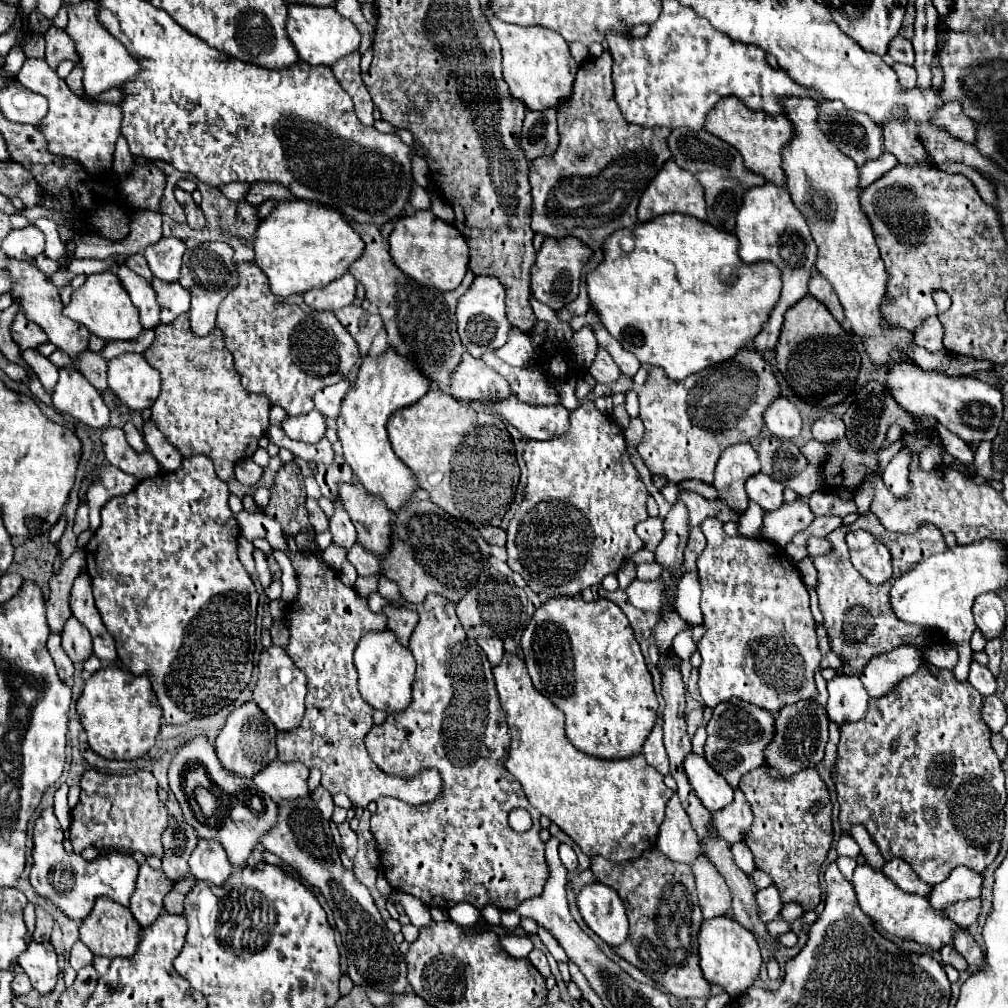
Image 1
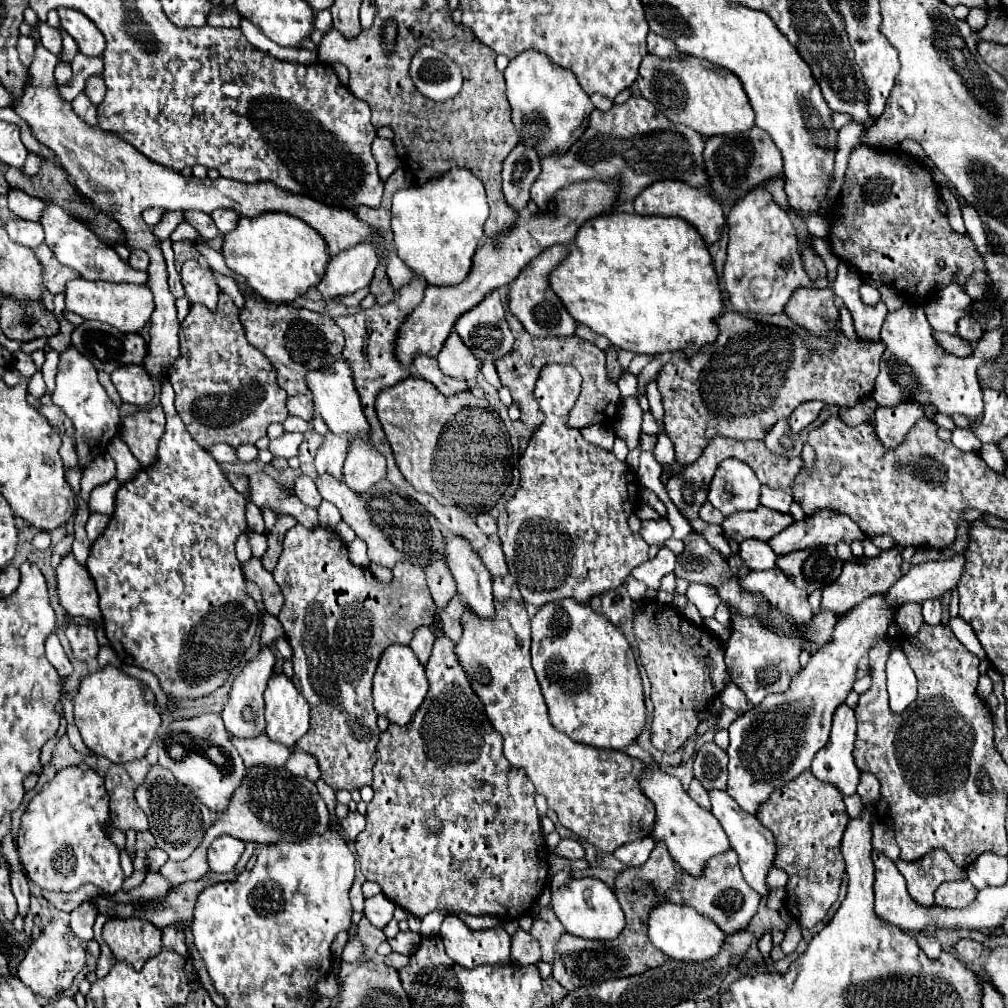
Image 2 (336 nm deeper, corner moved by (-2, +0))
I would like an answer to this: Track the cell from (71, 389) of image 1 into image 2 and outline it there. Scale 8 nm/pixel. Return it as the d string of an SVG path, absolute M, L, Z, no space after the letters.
M69 345L59 355L59 369L55 377L55 391L53 391L53 403L63 409L63 413L73 421L75 425L75 445L79 455L79 465L85 467L89 461L93 461L97 455L101 455L109 443L109 439L119 431L119 409L109 399L101 383L97 381L97 371L83 357L73 345Z

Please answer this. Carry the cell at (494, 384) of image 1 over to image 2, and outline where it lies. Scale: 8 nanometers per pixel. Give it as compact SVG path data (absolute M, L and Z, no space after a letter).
M455 331L445 341L437 361L443 373L455 379L463 379L463 381L475 381L481 371L481 361L473 357L471 349L463 345L461 337Z

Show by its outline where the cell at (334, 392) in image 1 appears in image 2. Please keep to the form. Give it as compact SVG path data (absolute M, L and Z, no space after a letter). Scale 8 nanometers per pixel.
M295 395L295 397L289 397L287 399L287 409L291 415L297 415L305 421L311 421L313 419L313 413L315 413L315 405L311 401L309 395Z

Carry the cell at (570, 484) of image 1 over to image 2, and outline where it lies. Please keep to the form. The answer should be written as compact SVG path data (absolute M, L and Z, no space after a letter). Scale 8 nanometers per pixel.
M545 365L541 369L535 383L535 399L545 413L545 421L533 431L529 445L519 459L521 485L499 513L499 537L509 573L515 579L525 603L535 607L565 597L589 603L591 597L623 585L631 569L649 559L649 545L627 525L629 515L639 503L641 483L637 475L625 461L619 461L613 451L591 445L581 437L579 429L565 427L565 415L575 405L579 389L581 375L573 365Z

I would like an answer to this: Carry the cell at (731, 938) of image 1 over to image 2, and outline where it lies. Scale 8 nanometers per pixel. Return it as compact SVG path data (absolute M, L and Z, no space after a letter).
M659 903L649 917L649 939L651 943L661 949L667 957L677 961L707 961L717 957L725 945L727 933L723 933L709 917L703 917L689 905L675 905L675 903Z

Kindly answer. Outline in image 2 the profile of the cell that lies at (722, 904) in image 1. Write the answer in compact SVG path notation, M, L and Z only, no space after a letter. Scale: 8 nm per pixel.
M647 765L645 773L641 777L641 789L655 803L655 809L657 809L653 837L657 841L663 839L667 843L673 861L687 875L701 877L703 869L707 867L707 861L729 849L727 835L723 833L723 827L719 825L719 821L707 809L699 807L689 797L689 793L683 789L683 785L677 777L665 775L663 771L659 771L657 765Z

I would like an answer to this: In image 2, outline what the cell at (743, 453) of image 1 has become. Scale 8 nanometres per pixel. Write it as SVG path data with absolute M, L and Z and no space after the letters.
M725 459L719 463L717 473L709 485L707 501L725 517L737 511L753 511L759 507L761 483L755 471L739 461Z

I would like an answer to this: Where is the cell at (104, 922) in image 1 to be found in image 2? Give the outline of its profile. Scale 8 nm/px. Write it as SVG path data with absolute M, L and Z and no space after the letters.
M111 917L111 919L103 925L103 941L109 945L109 949L111 949L113 955L117 957L117 961L131 963L137 971L145 965L145 961L147 961L149 957L155 957L155 955L163 949L159 927L155 927L155 925L149 923L149 921L141 921L139 917L127 917L127 919Z

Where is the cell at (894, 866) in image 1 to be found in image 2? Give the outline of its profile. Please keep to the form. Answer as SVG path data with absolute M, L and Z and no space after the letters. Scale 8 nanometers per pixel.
M933 849L919 861L895 861L899 873L907 881L909 895L925 907L931 907L935 903L933 893L943 881L959 881L965 879L965 869L957 867L949 853L943 849Z

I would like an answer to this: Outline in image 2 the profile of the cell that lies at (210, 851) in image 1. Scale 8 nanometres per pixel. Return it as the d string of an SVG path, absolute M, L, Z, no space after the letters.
M221 835L217 837L209 849L207 849L207 861L209 869L215 873L229 873L235 869L235 865L241 859L241 853L245 849L245 843L231 837L231 835Z

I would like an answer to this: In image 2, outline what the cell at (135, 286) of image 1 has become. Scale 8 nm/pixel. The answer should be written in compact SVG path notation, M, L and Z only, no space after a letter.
M43 199L43 203L45 203L45 211L41 215L41 225L45 229L45 243L55 253L59 263L79 271L83 279L91 279L91 281L95 279L111 281L111 283L145 283L147 281L145 271L133 269L127 263L123 265L123 259L117 253L113 253L113 249L103 239L99 239L85 223L67 215L63 207L55 205L53 201Z

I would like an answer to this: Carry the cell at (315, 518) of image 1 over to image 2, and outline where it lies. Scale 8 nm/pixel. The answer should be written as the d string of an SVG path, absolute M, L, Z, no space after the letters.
M301 475L301 477L295 481L293 491L295 491L295 495L297 495L305 505L309 505L309 507L313 507L313 509L317 509L317 507L319 507L321 497L319 497L319 491L317 491L315 481L313 481L311 477Z

